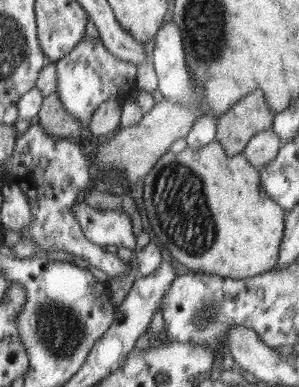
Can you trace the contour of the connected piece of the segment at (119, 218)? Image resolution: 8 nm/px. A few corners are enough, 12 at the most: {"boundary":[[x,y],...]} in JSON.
{"boundary":[[74,210],[84,236],[100,247],[134,251],[131,218],[116,210]]}

